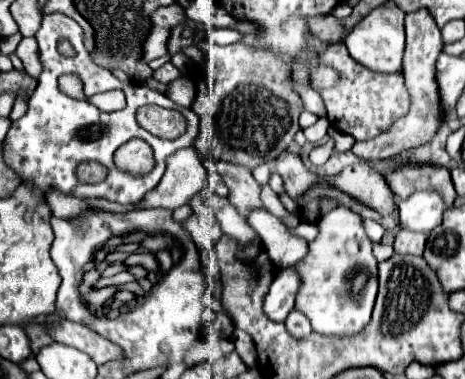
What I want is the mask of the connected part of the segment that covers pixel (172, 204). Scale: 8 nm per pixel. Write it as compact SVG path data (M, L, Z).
M181 148L167 160L167 170L153 188L153 192L145 194L145 200L139 200L135 210L145 208L165 208L175 210L189 202L193 194L197 194L207 178L205 166L195 148Z

